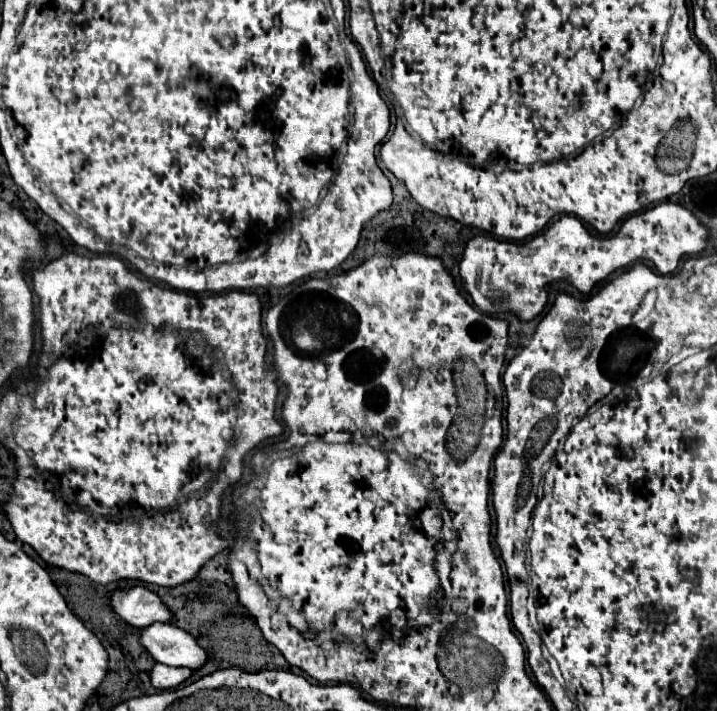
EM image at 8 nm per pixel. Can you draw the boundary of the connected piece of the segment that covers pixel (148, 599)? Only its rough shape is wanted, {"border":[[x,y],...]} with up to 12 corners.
{"border":[[143,585],[113,593],[113,609],[135,627],[171,623],[173,613]]}

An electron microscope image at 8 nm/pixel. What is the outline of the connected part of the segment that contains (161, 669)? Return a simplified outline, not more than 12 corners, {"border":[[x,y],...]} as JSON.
{"border":[[155,663],[151,683],[157,689],[175,689],[191,677],[187,667]]}

